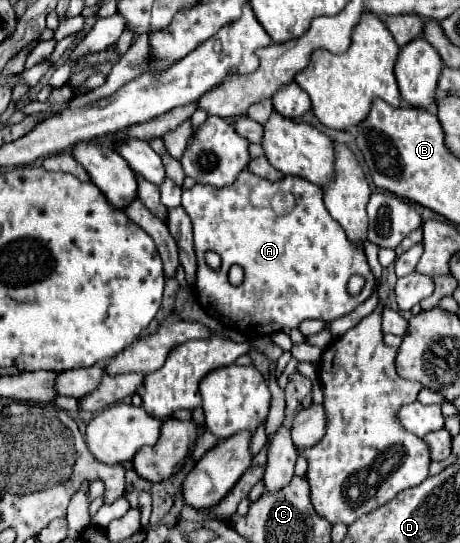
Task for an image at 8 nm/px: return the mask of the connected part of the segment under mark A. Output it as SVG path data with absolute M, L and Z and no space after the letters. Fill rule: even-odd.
M241 171L231 185L221 189L213 189L211 185L195 183L191 189L183 191L183 207L189 213L193 225L195 255L197 255L197 273L203 275L203 309L211 317L217 317L227 327L235 327L239 333L247 335L247 339L257 339L263 335L273 335L281 329L295 329L305 319L321 319L331 323L337 317L351 313L357 305L367 301L377 287L377 279L367 265L365 251L361 247L353 247L347 239L345 231L325 209L321 187L309 183L301 177L285 175L279 181L261 179L249 171ZM285 191L293 193L295 205L287 213L279 213L273 209L273 195ZM207 249L213 249L221 257L221 269L213 271L207 267L203 255ZM237 263L245 271L245 279L241 285L231 285L227 281L229 267ZM351 275L363 275L365 287L361 295L351 297L347 293L347 281Z

